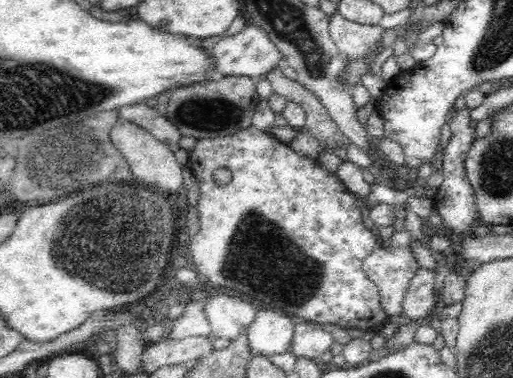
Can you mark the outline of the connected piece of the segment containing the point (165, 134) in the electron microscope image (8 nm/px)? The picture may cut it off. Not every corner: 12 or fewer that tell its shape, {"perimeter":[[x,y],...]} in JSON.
{"perimeter":[[144,102],[117,108],[118,120],[147,130],[162,144],[180,131]]}

